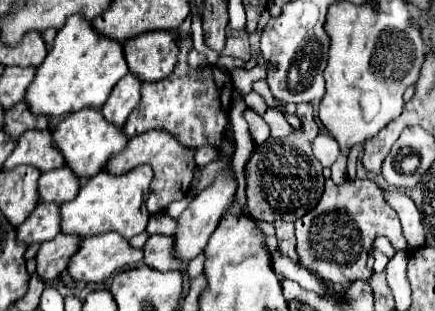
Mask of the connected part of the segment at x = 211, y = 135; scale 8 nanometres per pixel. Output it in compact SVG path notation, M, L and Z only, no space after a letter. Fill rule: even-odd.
M179 39L181 55L177 69L173 75L155 81L155 83L143 83L141 87L141 103L137 109L127 117L127 123L123 125L123 131L127 137L141 135L151 129L163 129L175 135L183 145L189 147L203 147L213 145L221 149L227 157L233 157L235 153L235 141L229 139L229 107L233 103L235 85L231 75L225 69L219 69L217 65L205 65L201 69L193 69L187 63L187 55L193 49L191 39Z

